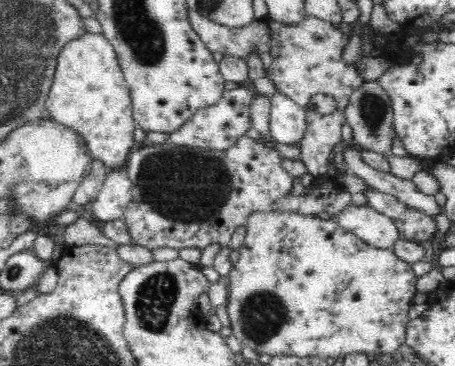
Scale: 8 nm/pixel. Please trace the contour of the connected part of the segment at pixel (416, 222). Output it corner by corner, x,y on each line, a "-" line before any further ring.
365,187
363,197
367,205
388,215
394,221
398,235
403,239
421,243
433,237
433,233
437,231
433,216
401,205
393,196
381,193
374,187

